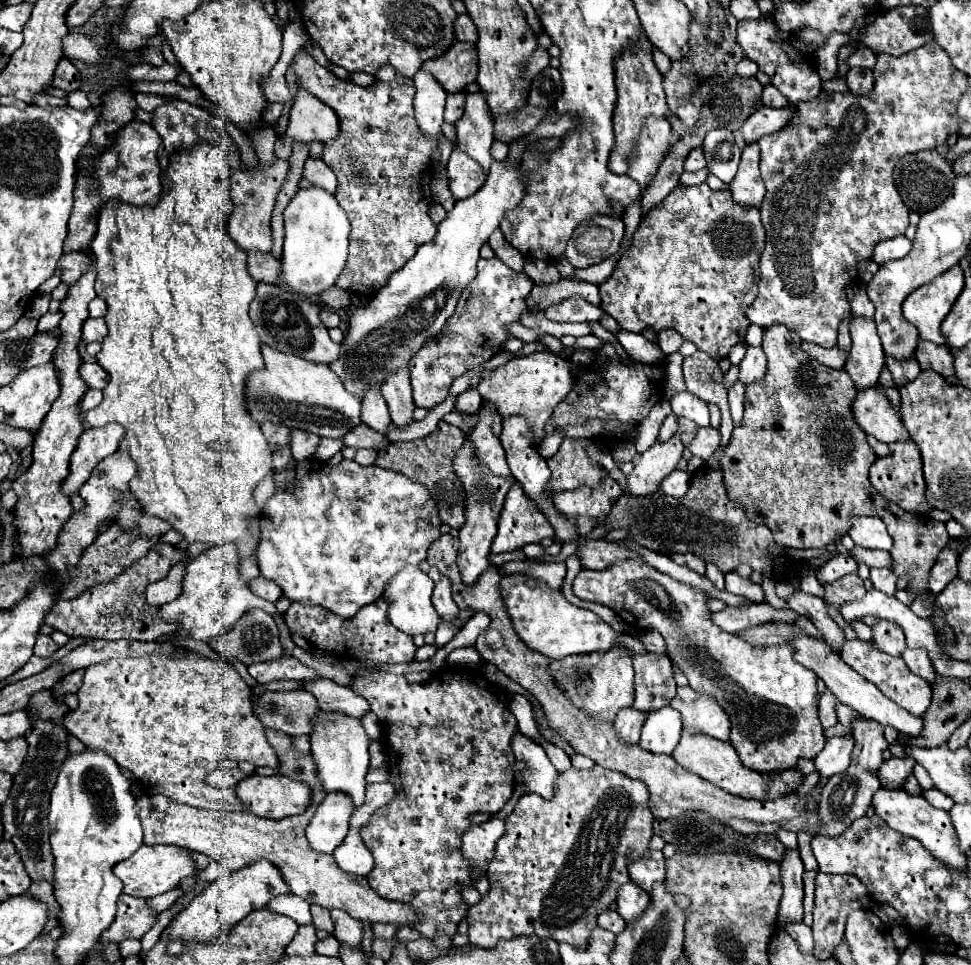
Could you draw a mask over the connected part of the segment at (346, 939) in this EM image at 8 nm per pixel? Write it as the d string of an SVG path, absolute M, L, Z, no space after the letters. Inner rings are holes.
M330 910L332 922L334 922L334 938L348 948L360 948L362 936L364 936L364 924L360 920L354 920L344 910Z

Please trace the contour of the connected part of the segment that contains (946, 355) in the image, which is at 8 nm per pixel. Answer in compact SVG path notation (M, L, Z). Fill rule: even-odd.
M920 340L914 356L922 370L934 370L940 376L954 376L954 356L948 346L938 346L934 342Z

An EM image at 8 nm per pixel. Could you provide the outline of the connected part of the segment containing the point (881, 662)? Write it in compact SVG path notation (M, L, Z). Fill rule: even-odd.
M848 640L842 648L842 658L850 668L854 668L858 674L862 674L868 682L874 682L874 686L884 696L894 700L898 706L902 706L910 714L922 716L928 710L930 700L932 700L932 688L924 678L912 674L908 670L908 666L902 662L902 658L892 658L880 650L874 650L868 642L862 642L862 640Z

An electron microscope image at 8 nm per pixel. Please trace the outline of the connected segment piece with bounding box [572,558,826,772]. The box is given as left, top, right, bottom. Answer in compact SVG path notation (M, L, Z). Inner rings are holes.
M624 560L614 562L608 566L608 570L580 570L578 576L572 582L572 590L578 598L604 604L612 608L620 616L632 616L632 622L638 628L656 628L668 646L670 660L684 670L688 684L692 690L700 694L712 694L716 702L726 710L732 722L732 734L730 744L736 748L740 760L744 766L756 772L772 772L772 770L788 770L796 768L796 762L800 758L814 760L818 752L824 748L824 732L822 724L818 720L818 708L816 708L816 674L792 658L792 648L782 646L768 646L768 648L756 648L748 642L740 640L736 634L728 634L720 630L712 622L712 614L706 606L706 592L696 590L692 586L686 586L682 582L676 582L668 574L658 572L656 568L648 566L646 562L636 560Z

